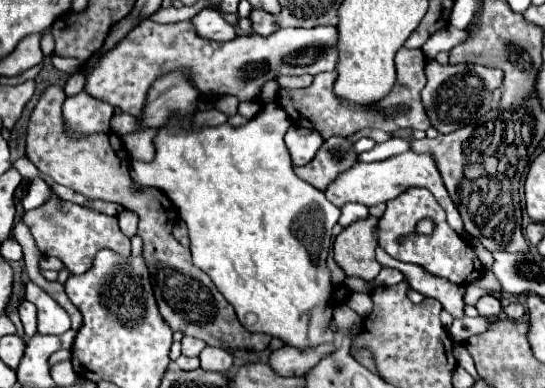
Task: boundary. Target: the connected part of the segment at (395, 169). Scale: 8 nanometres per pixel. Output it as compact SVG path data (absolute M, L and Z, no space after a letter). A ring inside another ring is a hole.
M407 151L405 155L395 155L393 159L387 159L387 161L355 163L351 169L339 173L337 179L329 183L329 187L325 189L325 195L337 207L343 207L345 203L361 203L361 205L371 207L371 205L377 205L377 203L391 201L393 197L397 197L399 193L403 193L409 187L425 187L425 189L429 189L435 195L437 203L445 209L449 225L459 235L467 235L467 231L463 227L463 221L461 221L461 215L459 215L457 207L453 205L453 201L449 199L449 195L445 191L445 185L441 181L441 175L439 175L431 155L417 155L413 151Z

